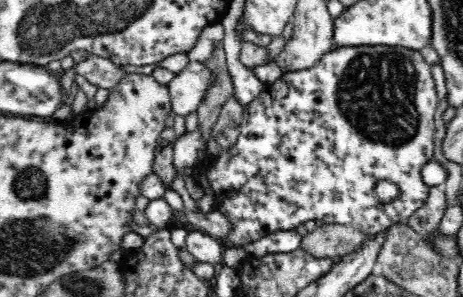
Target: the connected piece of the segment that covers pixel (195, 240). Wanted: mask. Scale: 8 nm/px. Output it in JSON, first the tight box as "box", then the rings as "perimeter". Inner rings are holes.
{"box":[186,229,225,266],"perimeter":[[[189,229],[186,235],[186,250],[197,261],[220,266],[225,245],[206,232]]]}

